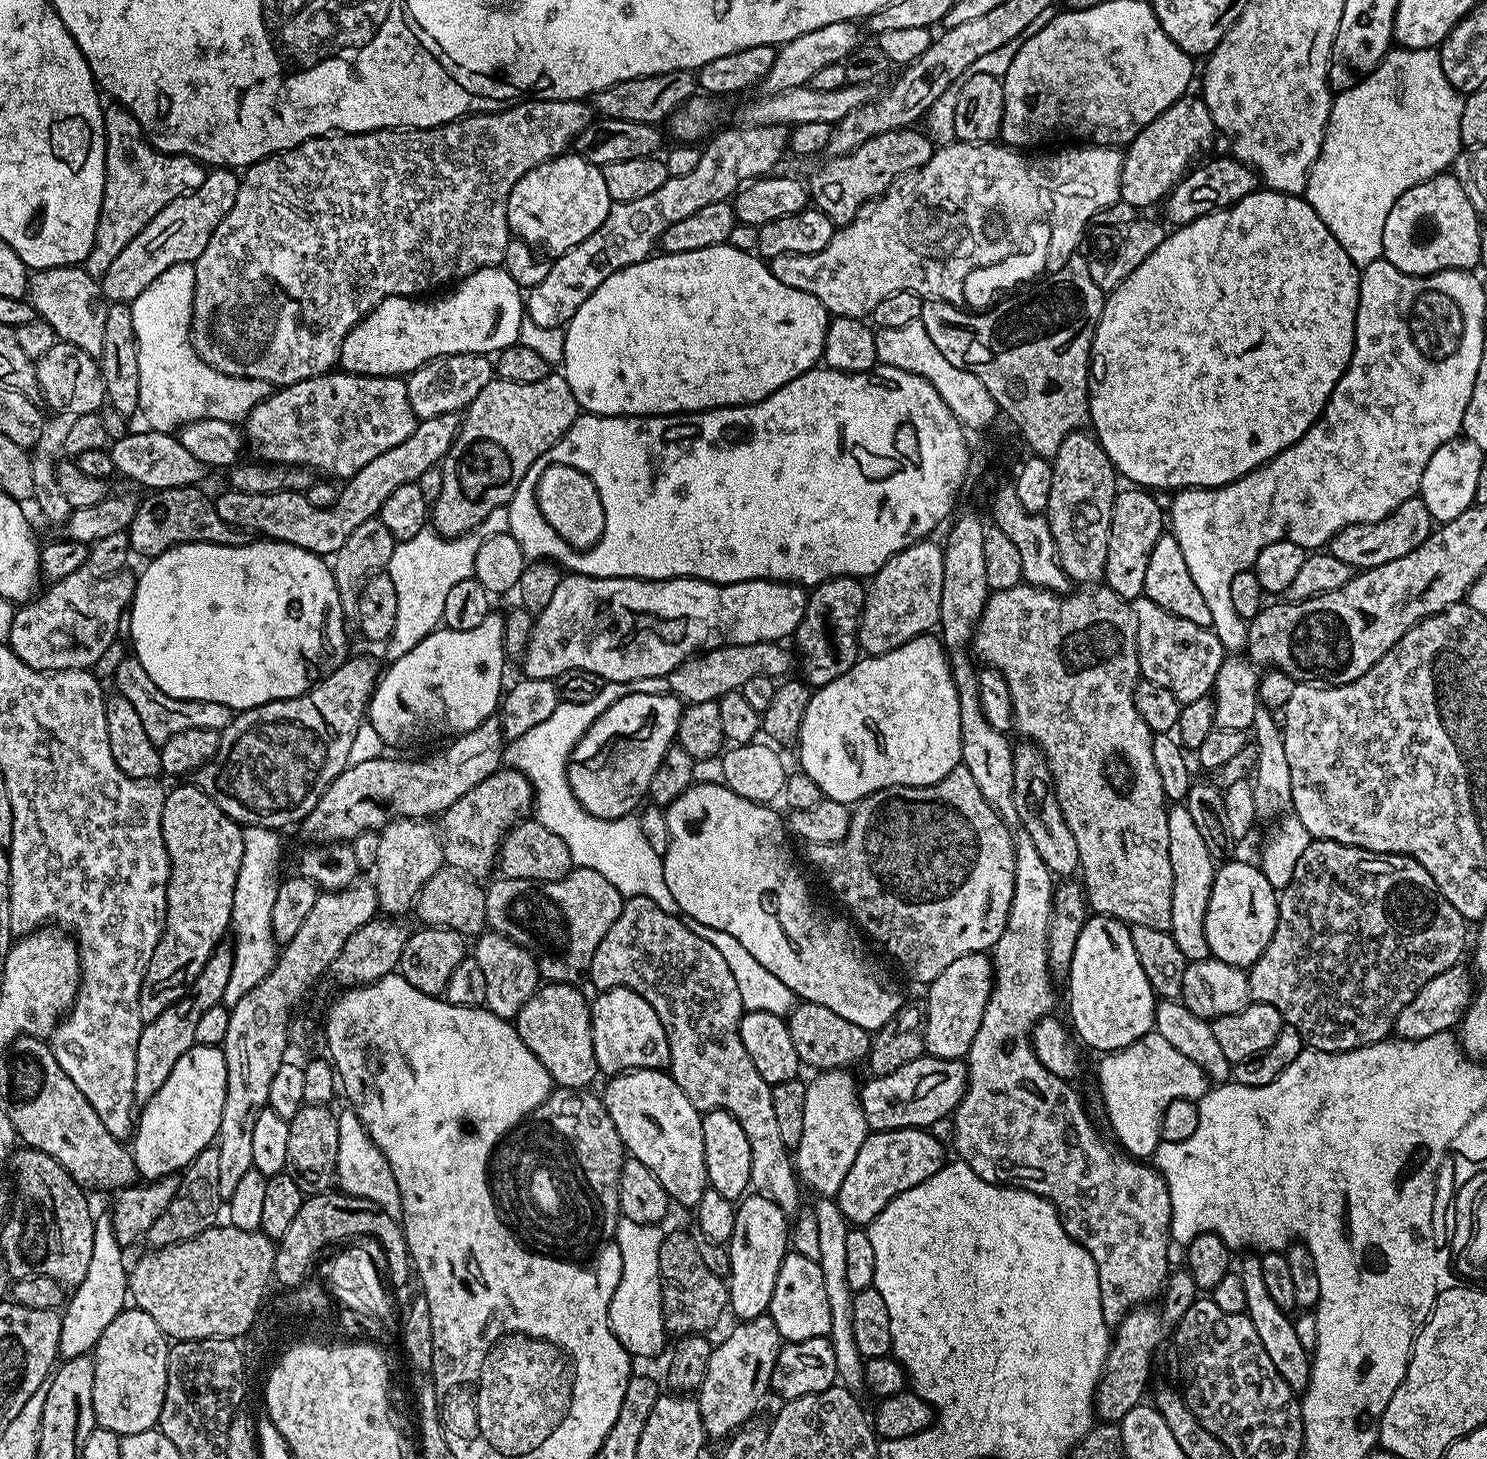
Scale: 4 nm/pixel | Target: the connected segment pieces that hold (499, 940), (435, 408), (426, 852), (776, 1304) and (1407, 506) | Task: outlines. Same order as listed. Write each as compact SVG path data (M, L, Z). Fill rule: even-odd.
M491 930L481 932L475 944L474 958L478 966L482 966L482 975L486 977L483 1007L498 1014L498 1018L515 1021L522 1006L526 1006L526 1002L542 984L542 977L536 969L535 955L521 944L516 944L510 938Z
M467 352L466 354L454 354L453 356L440 356L436 360L431 360L428 364L423 364L421 368L415 368L407 377L410 406L414 410L417 421L426 418L438 418L442 414L450 414L451 412L460 412L467 409L468 403L474 398L478 398L482 386L489 384L493 378L494 364L487 355Z
M431 819L389 820L379 829L378 862L374 869L379 911L392 918L400 918L411 913L416 903L416 895L430 882L434 873L445 867L444 841Z
M789 1251L782 1266L778 1266L778 1278L774 1282L774 1294L770 1298L767 1315L771 1316L774 1326L778 1326L781 1341L789 1344L806 1342L806 1338L818 1338L831 1333L830 1298L826 1298L826 1282L816 1260Z
M1415 495L1402 502L1402 506L1398 506L1398 510L1394 510L1392 515L1378 522L1346 526L1328 541L1326 548L1334 558L1346 562L1353 570L1363 570L1394 562L1394 558L1402 558L1410 554L1410 550L1418 550L1418 546L1422 546L1422 542L1426 542L1433 531L1434 521L1430 510L1426 510L1426 502Z

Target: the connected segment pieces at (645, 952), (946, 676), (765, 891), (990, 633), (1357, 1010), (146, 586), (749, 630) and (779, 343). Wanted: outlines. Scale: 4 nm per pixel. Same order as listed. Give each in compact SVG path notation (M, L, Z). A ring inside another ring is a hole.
M630 896L625 899L622 914L618 914L614 926L606 930L606 938L598 942L588 976L596 990L629 988L654 1006L670 1046L672 1080L678 1082L682 1094L690 1098L700 1113L721 1111L738 1118L750 1141L751 1187L759 1195L773 1200L786 1214L799 1212L802 1188L796 1166L786 1142L782 1142L782 1129L778 1127L778 1117L774 1114L772 1085L758 1074L754 1062L750 1062L750 1054L746 1054L746 1046L742 1046L740 1017L746 1009L742 994L738 994L738 982L734 982L734 974L730 974L730 966L726 966L726 958L722 958L722 954L718 954L718 950L714 950L714 946L710 946L710 942L699 936L695 927L689 926L679 915L662 910L645 896Z
M932 634L916 636L881 656L865 655L842 678L815 689L804 711L799 744L799 767L818 782L821 797L849 806L883 788L921 788L946 778L961 763L960 707L943 643Z
M693 782L687 790L678 794L678 798L674 798L672 804L667 805L666 811L670 826L670 846L662 858L666 886L670 886L670 894L674 898L677 909L693 925L710 926L714 930L722 930L722 934L730 934L730 938L738 938L738 942L742 942L742 946L746 946L746 950L750 950L750 954L754 954L754 958L758 958L758 962L762 962L762 966L766 966L766 970L770 970L770 974L774 974L774 978L778 978L778 982L786 982L786 986L790 986L793 997L809 1004L826 1006L826 1010L834 1010L834 1014L846 1018L846 1022L854 1022L858 1026L862 1026L870 1034L875 1034L879 1028L886 1026L886 1022L890 1022L890 1018L894 1014L898 1014L898 1010L906 1002L906 996L900 989L899 982L886 969L880 968L879 962L872 957L872 952L868 949L869 941L865 939L855 923L849 922L843 915L840 915L841 917L824 917L816 909L816 904L812 901L811 894L808 893L808 880L804 877L804 872L800 869L800 864L796 861L791 846L788 845L790 836L786 831L785 821L782 816L780 820L779 814L772 809L772 806L759 804L750 798L742 798L742 794L734 794L734 790L730 790L725 783L697 784Z
M1021 582L1010 590L998 590L989 595L986 606L982 610L982 618L976 627L976 636L972 639L972 648L981 661L984 659L985 665L996 668L1006 678L1006 684L1010 686L1015 731L1017 733L1020 731L1024 735L1021 737L1030 738L1031 743L1037 744L1048 759L1056 800L1060 803L1060 809L1066 818L1066 826L1070 826L1070 834L1074 834L1074 842L1078 846L1080 859L1078 872L1079 875L1084 875L1082 877L1084 894L1088 898L1091 911L1115 916L1116 919L1125 922L1139 922L1154 930L1169 931L1170 898L1174 890L1174 874L1170 870L1170 830L1166 830L1169 805L1162 790L1162 778L1158 775L1158 766L1154 766L1152 749L1154 733L1135 709L1136 686L1142 677L1136 645L1136 619L1132 613L1131 603L1114 594L1114 590L1106 586L1084 586L1079 590L1061 594L1047 592L1045 588L1036 588L1032 584Z
M1313 839L1311 844L1302 850L1302 858L1298 858L1298 866L1294 866L1294 878L1279 893L1280 913L1274 930L1274 938L1270 938L1270 946L1258 958L1258 962L1247 969L1248 985L1252 991L1252 1000L1257 1004L1274 1006L1278 1014L1282 1014L1285 1024L1294 1026L1304 1039L1309 1049L1317 1052L1349 1052L1367 1044L1377 1044L1393 1031L1393 1024L1402 1013L1402 1008L1411 1001L1418 990L1435 975L1442 974L1448 967L1461 963L1464 943L1469 943L1469 925L1464 916L1450 906L1450 902L1438 890L1434 878L1426 874L1426 870L1414 858L1399 856L1393 852L1371 852L1365 848L1355 848L1349 844L1339 844L1333 840Z
M267 538L257 539L250 544L243 544L242 546L226 546L225 544L180 544L176 548L171 548L162 553L161 556L153 556L147 561L148 564L144 568L144 573L139 573L136 576L136 593L132 595L132 602L130 605L130 615L126 620L126 628L132 631L132 646L130 648L134 651L134 659L142 662L142 670L146 670L146 674L150 674L150 678L154 682L154 686L158 686L158 690L162 690L166 694L170 694L170 698L178 698L179 700L201 700L202 702L218 702L222 706L231 708L233 710L243 710L245 708L253 708L254 706L262 706L266 702L274 702L275 700L289 700L295 696L302 695L303 692L308 691L312 685L318 681L323 680L334 670L338 670L338 666L343 664L348 652L348 632L344 629L346 617L342 610L342 602L338 598L338 586L334 582L334 574L330 567L329 561L322 556L316 556L312 552L302 550L293 544L284 544L281 540L270 540Z
M568 574L563 577L554 591L554 596L547 603L539 616L535 617L532 626L532 641L524 651L522 665L523 675L527 678L542 678L543 680L555 680L557 676L566 674L566 670L590 670L598 674L606 682L637 682L636 680L652 680L655 676L667 677L676 667L696 655L698 649L707 650L719 648L725 644L753 644L759 640L783 641L783 636L795 637L796 627L802 622L808 605L808 592L801 585L789 584L778 580L747 580L737 584L711 584L708 580L694 580L685 578L682 580L634 580L627 576L615 576L614 578L598 578L597 576L581 576Z
M729 243L689 252L653 254L647 260L610 274L610 278L606 278L606 282L602 282L602 286L598 286L598 290L594 290L594 294L590 294L590 298L576 308L574 318L564 328L562 374L570 390L574 390L574 398L581 409L593 416L675 416L686 412L707 412L709 408L756 404L821 363L829 319L829 312L822 302L818 302L818 298L814 298L814 294L782 286L782 282L774 278L771 267L759 255L743 252Z

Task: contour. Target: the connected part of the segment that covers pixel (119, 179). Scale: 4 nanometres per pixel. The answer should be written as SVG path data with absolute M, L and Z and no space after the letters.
M112 106L112 109L109 107L105 111L104 137L106 166L102 210L98 218L98 230L94 234L94 246L82 265L97 278L103 278L106 270L110 270L110 262L114 262L114 258L126 250L129 242L167 204L202 186L206 175L205 165L193 156L171 156L169 152L160 152L155 148L127 108Z

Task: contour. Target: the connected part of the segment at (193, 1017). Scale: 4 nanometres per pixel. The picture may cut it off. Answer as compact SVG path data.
M219 946L212 951L211 958L206 962L202 974L194 978L194 982L176 1004L171 1004L158 1018L147 1021L141 1027L136 1057L134 1058L134 1094L136 1104L143 1106L162 1088L162 1082L170 1078L170 1070L174 1070L174 1062L186 1054L196 1043L194 1030L198 1026L198 1018L210 1010L210 1006L221 1003L226 984L230 977L233 949L228 946Z

